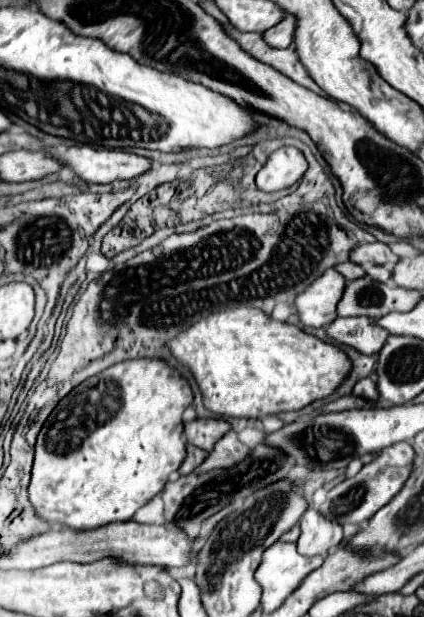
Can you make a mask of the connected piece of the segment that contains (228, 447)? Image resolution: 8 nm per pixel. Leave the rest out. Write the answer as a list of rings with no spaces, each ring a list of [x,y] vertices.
[[[231,430],[227,432],[217,444],[215,448],[207,454],[207,458],[201,462],[201,466],[197,466],[193,470],[193,474],[205,474],[217,468],[233,468],[233,464],[239,464],[241,460],[245,460],[245,456],[249,456],[249,446],[245,446],[243,442],[239,442],[237,434]]]

